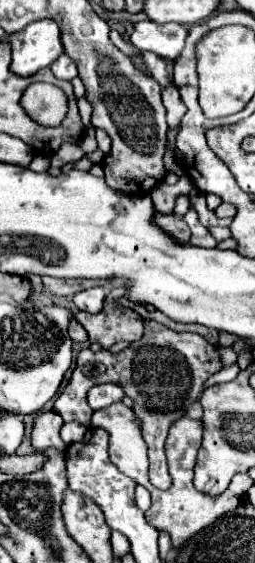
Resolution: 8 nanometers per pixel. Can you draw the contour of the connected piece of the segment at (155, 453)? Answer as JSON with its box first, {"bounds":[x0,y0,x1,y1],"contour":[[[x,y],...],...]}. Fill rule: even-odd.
{"bounds":[54,320,222,490],"contour":[[[144,320],[144,326],[144,336],[118,354],[106,350],[95,353],[90,348],[82,350],[86,351],[86,354],[78,352],[72,378],[54,402],[54,410],[64,418],[64,422],[80,422],[84,404],[84,384],[120,384],[126,396],[134,400],[134,412],[142,420],[142,434],[150,454],[150,482],[160,490],[168,490],[170,474],[164,454],[164,440],[168,436],[168,428],[176,418],[186,414],[186,408],[202,394],[204,382],[222,366],[216,346],[206,342],[200,334],[180,334],[158,324],[156,320]]]}

